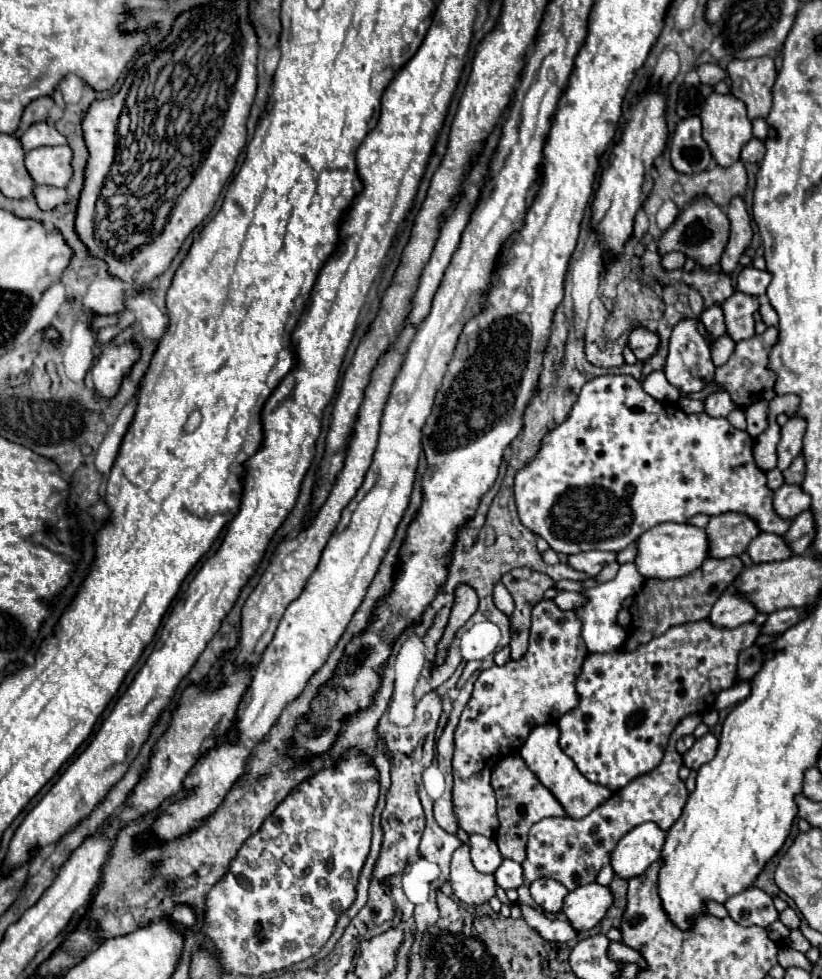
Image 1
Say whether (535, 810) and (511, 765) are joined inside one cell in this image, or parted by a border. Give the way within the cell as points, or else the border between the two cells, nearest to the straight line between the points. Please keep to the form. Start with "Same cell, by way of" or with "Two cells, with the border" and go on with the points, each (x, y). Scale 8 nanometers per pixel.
Same cell, by way of (536, 802), (529, 795), (522, 787)

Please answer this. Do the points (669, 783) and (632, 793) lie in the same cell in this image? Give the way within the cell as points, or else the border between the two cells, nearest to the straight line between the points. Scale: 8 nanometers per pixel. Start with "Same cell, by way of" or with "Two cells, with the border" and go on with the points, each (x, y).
Same cell, by way of (646, 781), (636, 784)

